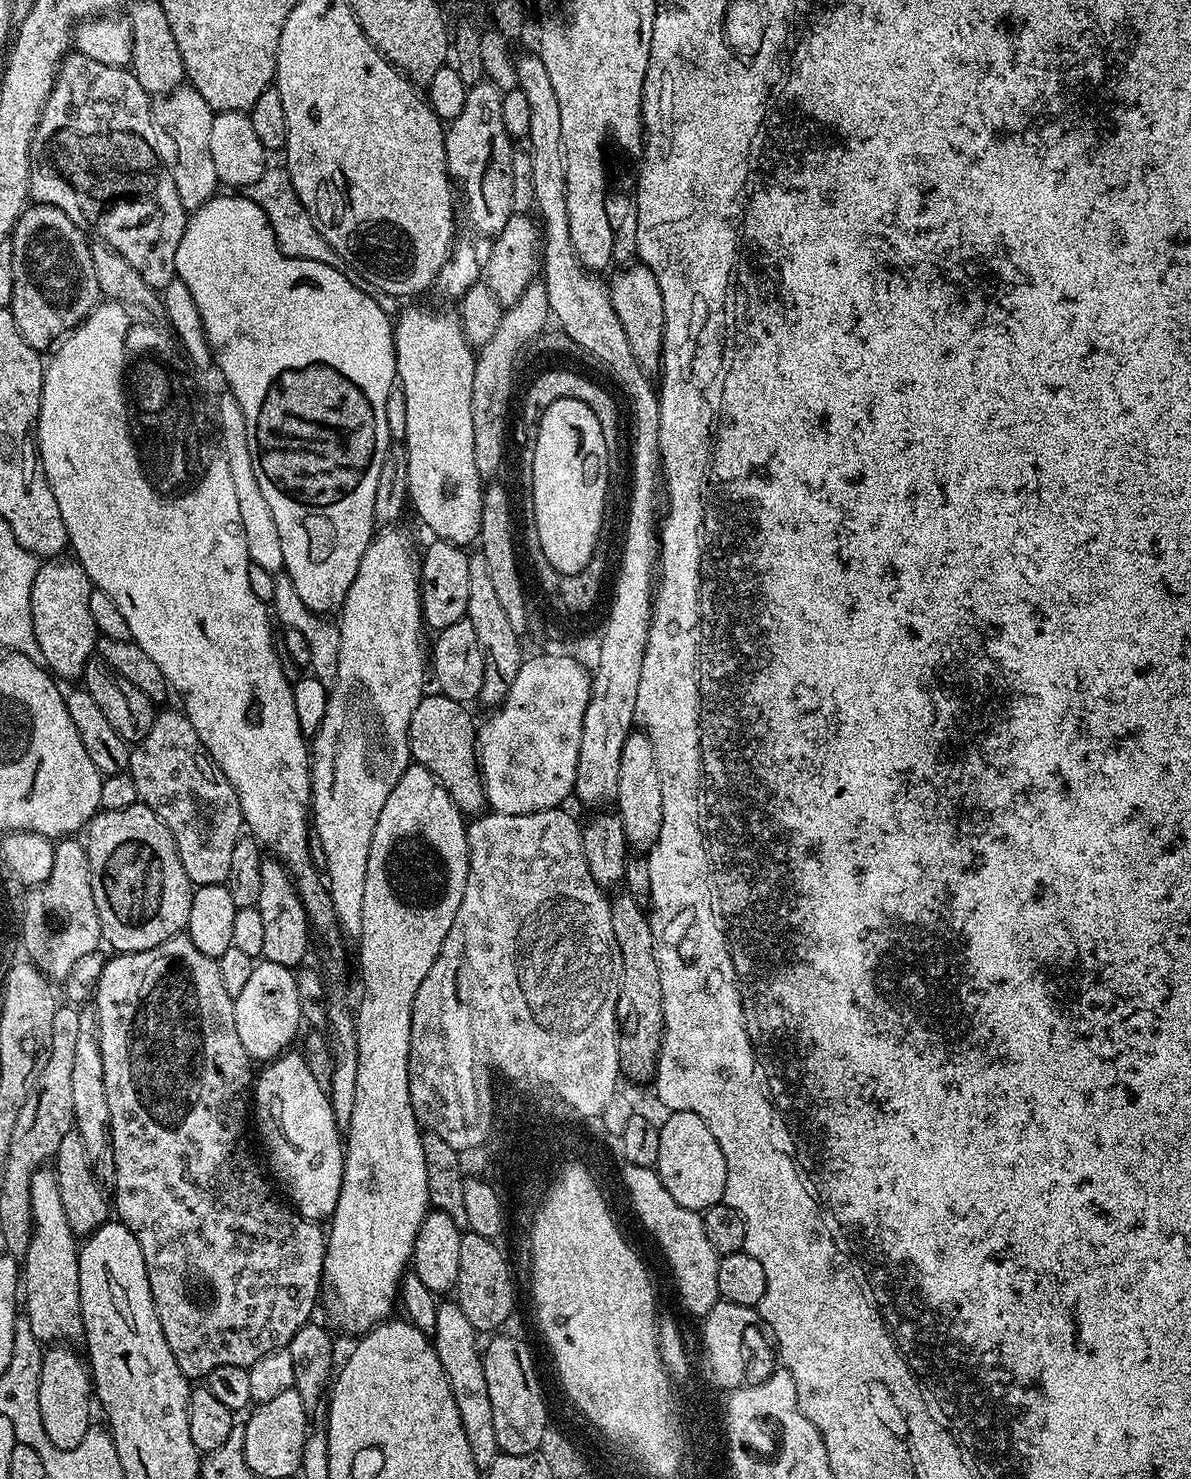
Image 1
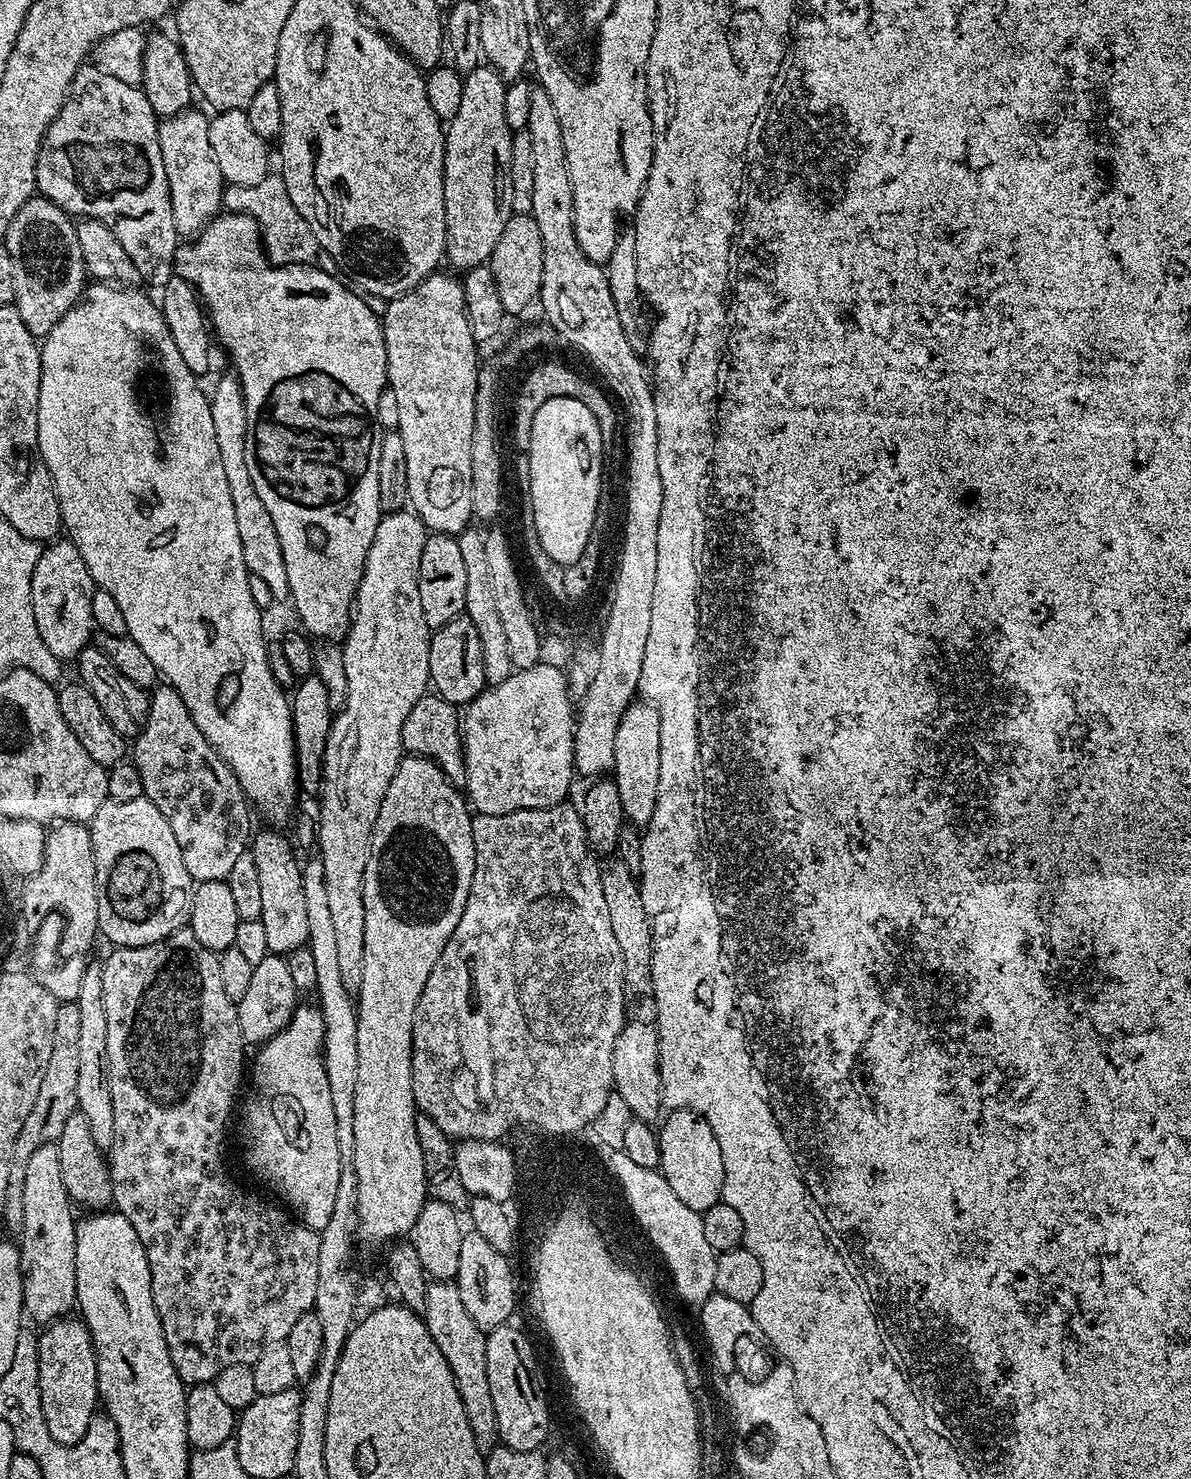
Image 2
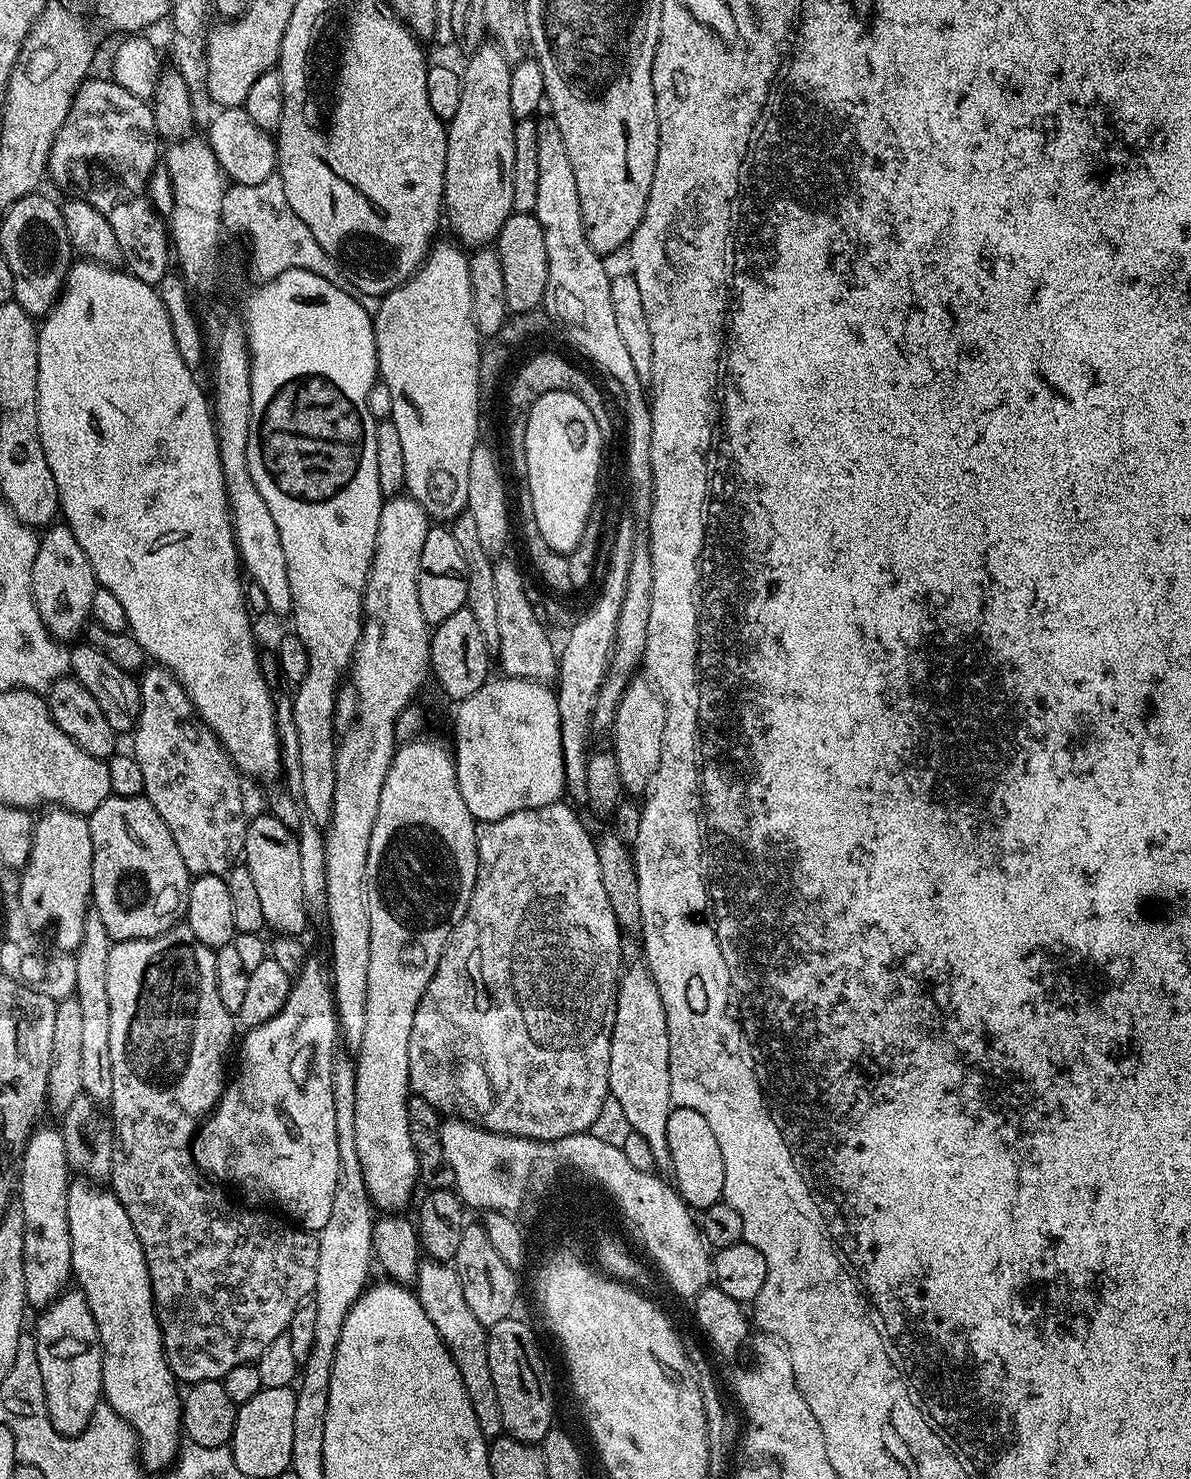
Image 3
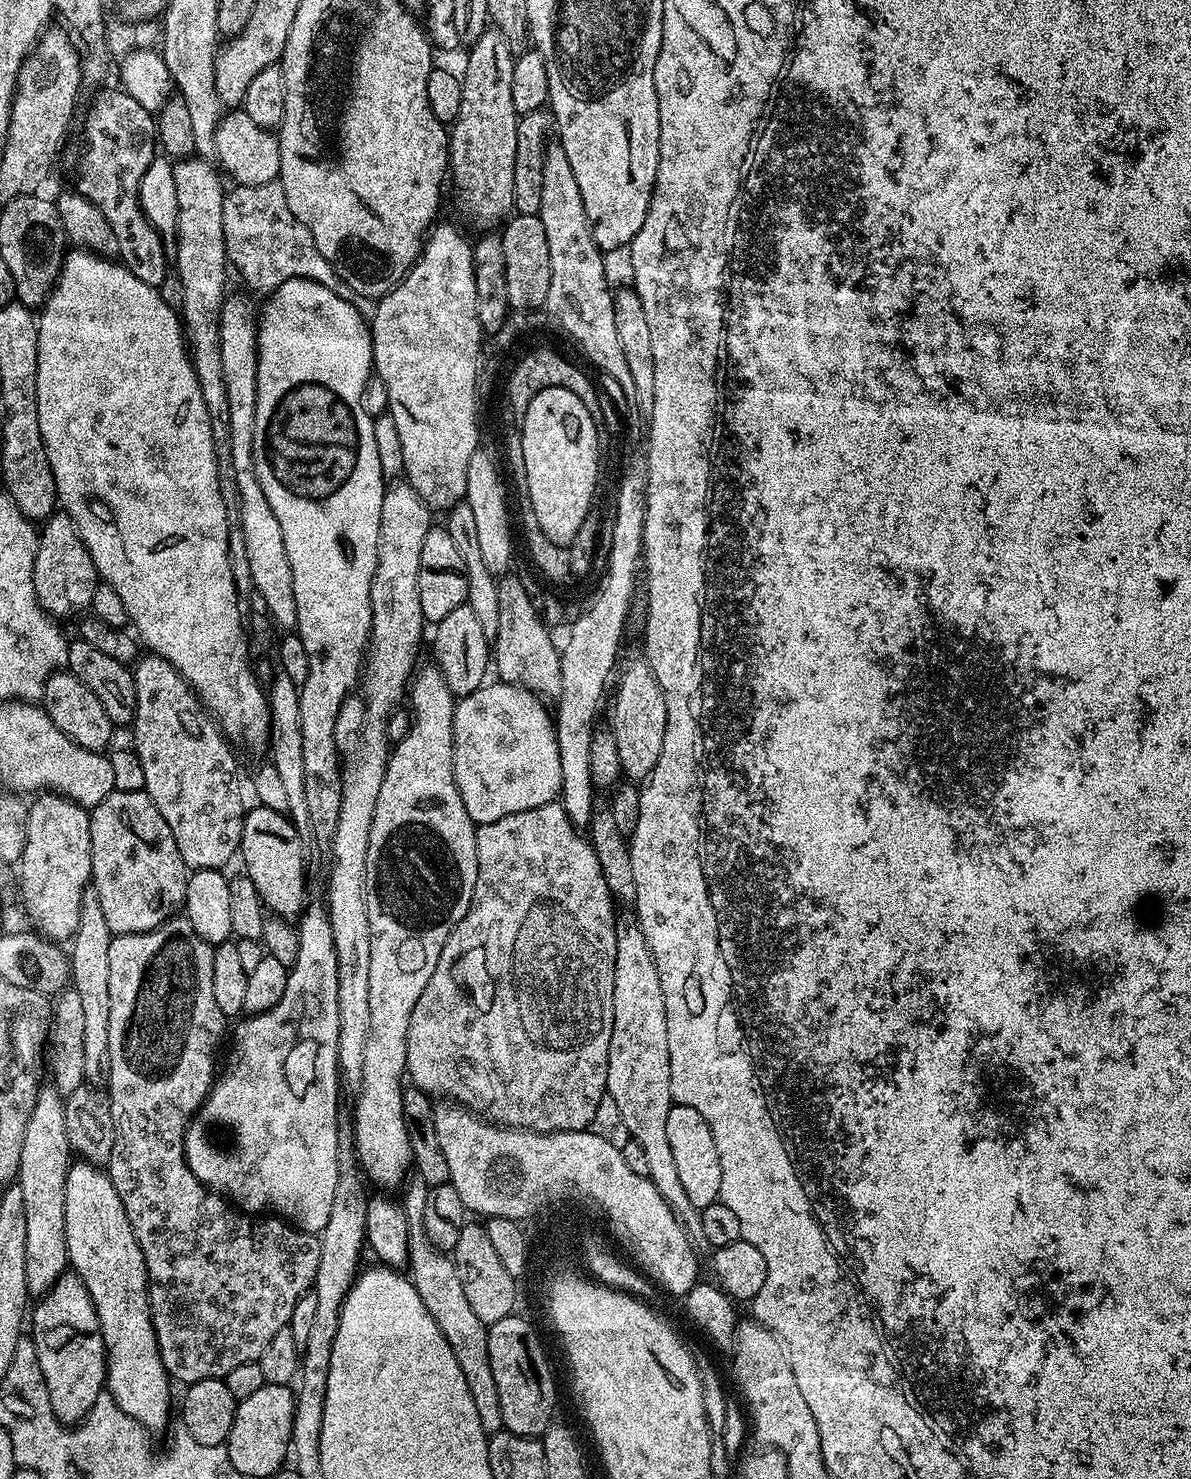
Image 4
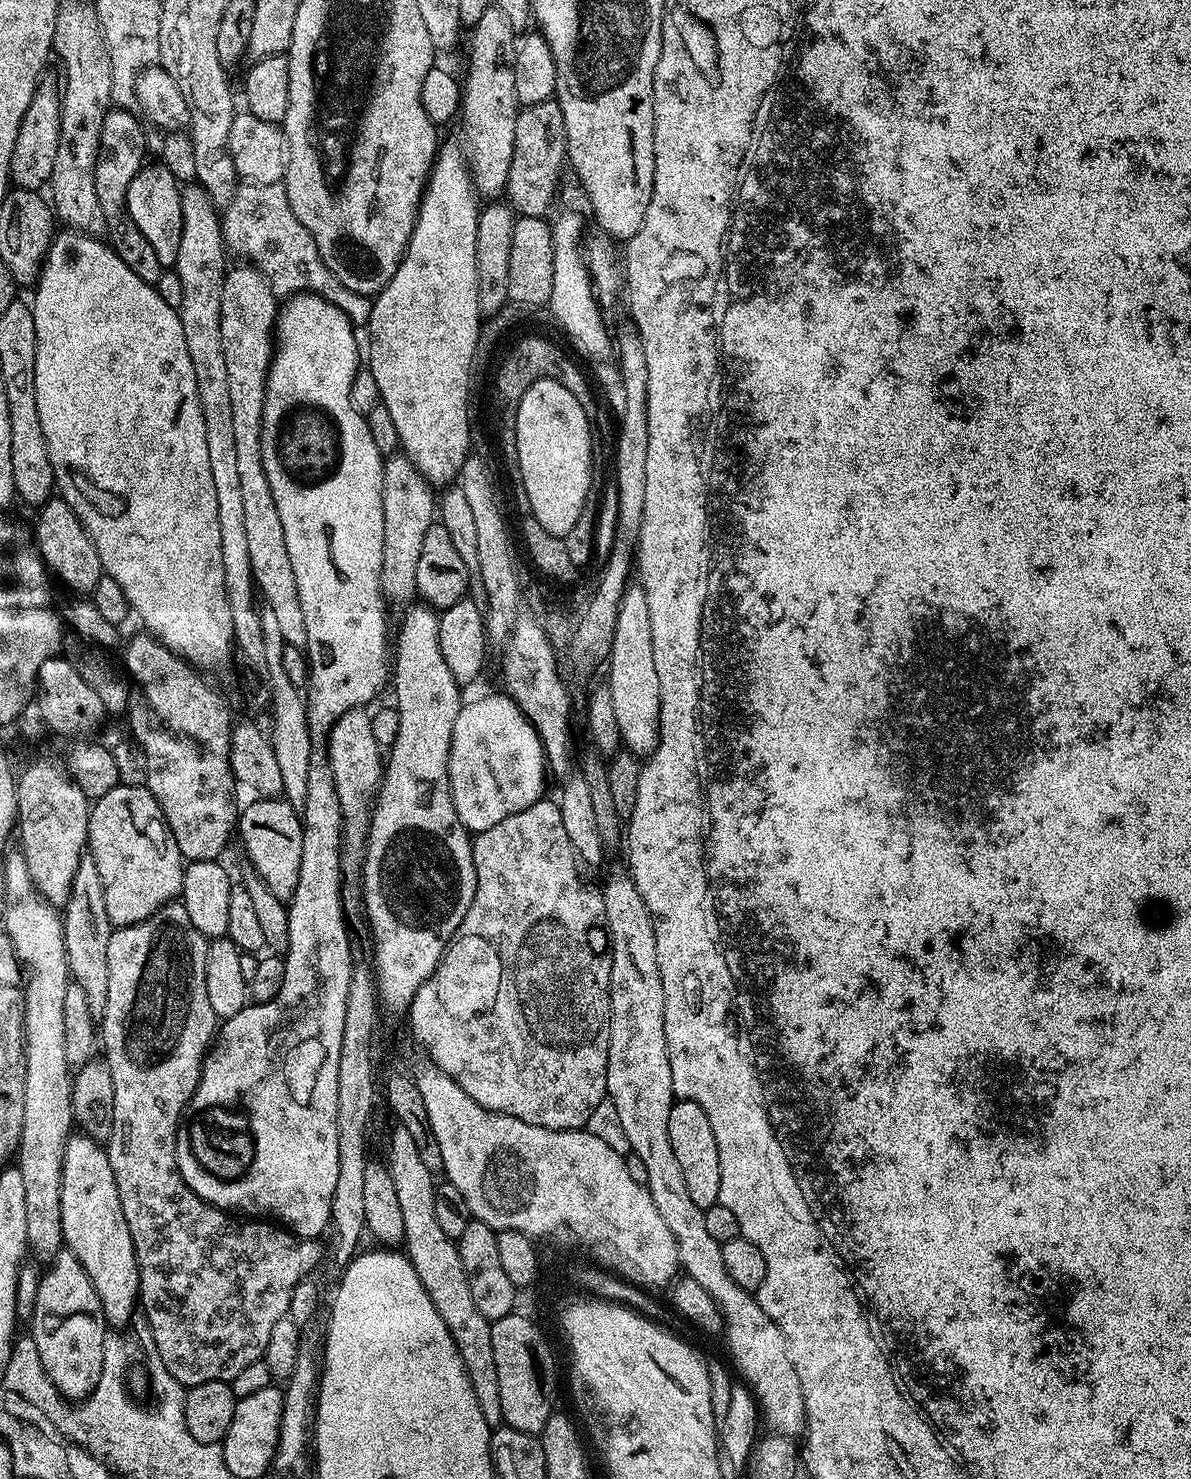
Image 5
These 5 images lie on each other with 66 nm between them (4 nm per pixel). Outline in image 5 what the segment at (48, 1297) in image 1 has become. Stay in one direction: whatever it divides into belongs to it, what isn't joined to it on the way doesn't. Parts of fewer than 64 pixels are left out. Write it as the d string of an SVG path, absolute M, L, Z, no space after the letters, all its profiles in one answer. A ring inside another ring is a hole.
M15 850L4 860L4 926L2 932L8 936L9 942L15 952L16 959L23 965L30 966L26 970L28 980L23 985L22 995L24 998L24 1061L26 1062L26 1090L24 1091L24 1109L22 1110L22 1134L20 1135L20 1147L18 1149L18 1167L22 1182L26 1193L26 1234L28 1235L28 1252L36 1255L43 1262L51 1262L53 1258L65 1247L64 1235L62 1234L62 1166L64 1165L64 1151L66 1150L66 1142L68 1137L73 1135L74 1121L72 1118L72 1078L73 1073L70 1071L66 1062L66 1033L64 1032L64 1019L62 1018L62 1010L64 1008L64 999L66 998L66 990L70 983L68 974L68 963L66 962L66 950L64 949L64 921L61 913L57 911L53 905L41 896L39 890L34 886L34 882L30 878L30 870L24 861L24 853Z

